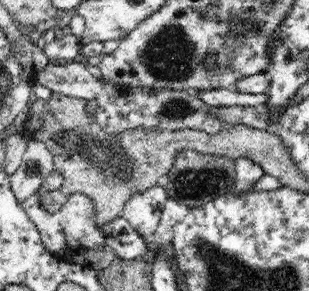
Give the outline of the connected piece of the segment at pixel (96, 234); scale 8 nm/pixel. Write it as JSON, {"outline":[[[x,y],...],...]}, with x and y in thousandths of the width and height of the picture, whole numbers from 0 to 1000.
{"outline":[[[172,588],[139,622],[139,639],[110,660],[94,680],[81,684],[81,694],[68,701],[87,746],[100,756],[100,766],[120,780],[126,794],[136,835],[146,852],[175,873],[210,863],[239,863],[243,856],[304,856],[307,849],[330,849],[340,842],[333,808],[314,784],[317,770],[317,725],[304,694],[288,674],[243,660],[217,680],[217,694],[204,701],[197,722],[184,729],[152,729],[139,722],[139,701],[133,701],[133,674],[146,660],[172,660],[172,653],[191,653],[204,639],[204,601],[188,588]]]}

